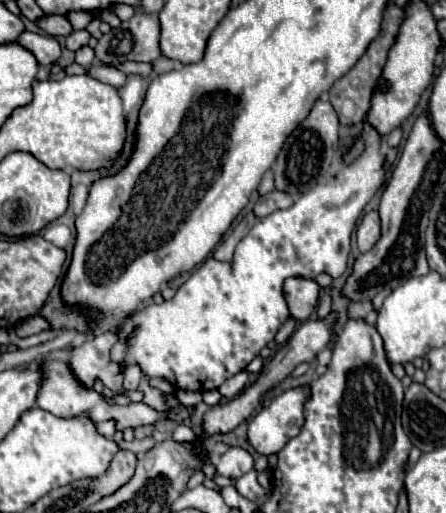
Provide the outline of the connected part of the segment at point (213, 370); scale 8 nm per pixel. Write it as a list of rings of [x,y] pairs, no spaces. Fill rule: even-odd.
[[[364,116],[364,120],[362,120],[362,124],[364,124],[364,132],[362,132],[362,140],[364,140],[364,152],[352,162],[352,164],[348,164],[348,166],[342,166],[332,178],[328,178],[326,182],[322,182],[322,184],[316,184],[312,190],[308,190],[308,192],[304,192],[290,208],[286,208],[286,210],[276,210],[276,212],[272,212],[272,214],[268,214],[268,216],[264,216],[264,218],[260,218],[252,228],[250,228],[250,232],[238,242],[238,246],[236,246],[236,250],[234,250],[234,264],[226,264],[226,262],[220,262],[220,260],[214,260],[214,258],[208,258],[206,262],[202,262],[200,264],[200,268],[198,270],[194,270],[192,274],[190,274],[190,278],[176,290],[176,296],[172,298],[172,300],[164,300],[162,304],[154,304],[154,306],[150,306],[150,308],[146,308],[146,310],[142,310],[140,314],[136,314],[134,318],[130,318],[130,320],[126,320],[126,324],[120,328],[120,332],[118,332],[118,340],[116,340],[116,344],[112,346],[112,350],[110,350],[110,360],[114,360],[114,362],[118,362],[120,366],[122,366],[122,370],[126,370],[128,366],[132,366],[132,364],[138,364],[140,366],[140,370],[142,370],[142,374],[144,376],[148,376],[148,378],[166,378],[174,388],[178,388],[178,390],[194,390],[194,392],[206,392],[206,390],[214,390],[214,388],[218,388],[224,380],[228,380],[228,378],[232,378],[232,376],[236,376],[238,372],[242,372],[242,370],[246,370],[246,366],[254,360],[254,356],[258,356],[260,354],[260,350],[270,342],[270,340],[274,340],[274,336],[276,336],[276,332],[280,330],[280,326],[290,318],[290,312],[288,312],[288,304],[286,304],[286,298],[284,298],[284,280],[286,278],[292,278],[292,276],[300,276],[300,278],[308,278],[308,280],[314,280],[318,274],[322,274],[322,272],[326,272],[326,274],[330,274],[332,278],[340,278],[344,272],[346,272],[346,262],[348,262],[348,254],[350,254],[350,234],[352,234],[352,230],[354,230],[354,226],[356,226],[356,222],[358,222],[358,218],[360,218],[360,214],[362,214],[362,210],[364,210],[364,206],[370,202],[370,198],[378,192],[378,188],[382,186],[382,182],[386,180],[386,170],[384,170],[384,154],[380,152],[380,146],[382,146],[382,140],[384,140],[384,136],[382,134],[378,134],[376,132],[376,128],[372,128],[368,122],[366,122],[366,116]],[[226,304],[234,304],[234,314],[232,314],[232,310],[230,308],[226,308]]]

